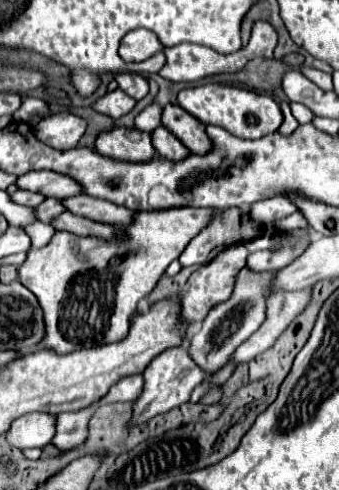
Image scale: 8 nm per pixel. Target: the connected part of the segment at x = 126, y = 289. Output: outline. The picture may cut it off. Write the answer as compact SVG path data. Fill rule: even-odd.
M213 207L141 211L135 213L135 223L127 227L127 243L103 243L101 239L57 231L45 247L31 249L27 261L19 267L19 281L35 293L43 309L45 339L39 347L63 355L91 349L95 347L95 339L97 345L125 339L137 301L153 291L167 265L179 259L183 245L207 227L215 213L221 211Z

